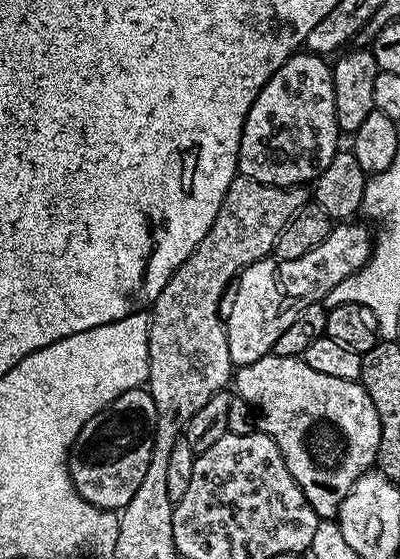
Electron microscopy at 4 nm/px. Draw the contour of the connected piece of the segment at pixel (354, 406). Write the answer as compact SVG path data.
M267 355L256 359L256 363L241 366L233 374L232 385L237 396L242 397L256 414L256 425L261 432L269 435L280 447L292 479L304 491L304 499L316 511L319 519L334 519L338 516L340 503L352 491L356 479L371 472L376 459L376 447L380 447L380 419L368 391L358 381L332 379L332 375L320 375L312 371L301 357L275 357Z

